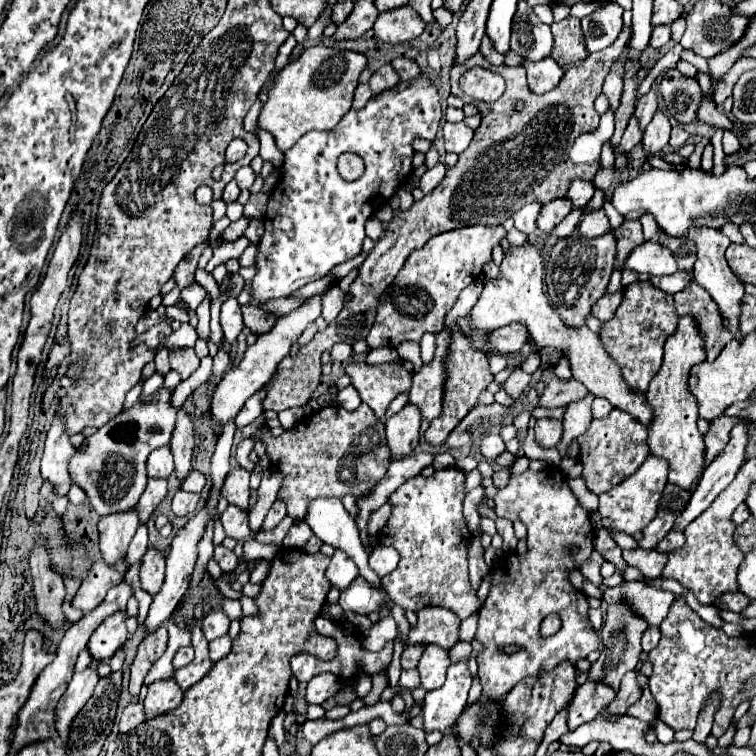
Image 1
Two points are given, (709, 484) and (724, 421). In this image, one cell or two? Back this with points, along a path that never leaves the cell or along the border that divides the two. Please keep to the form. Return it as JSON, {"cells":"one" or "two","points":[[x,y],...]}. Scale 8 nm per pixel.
{"cells":"two","points":[[703,469],[706,469],[724,451],[724,448],[728,445],[728,442],[730,441],[732,430],[736,427],[736,424],[739,424],[743,421]]}

